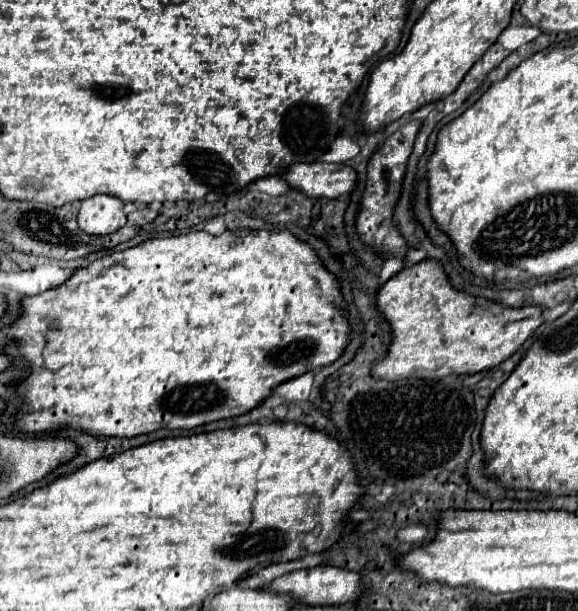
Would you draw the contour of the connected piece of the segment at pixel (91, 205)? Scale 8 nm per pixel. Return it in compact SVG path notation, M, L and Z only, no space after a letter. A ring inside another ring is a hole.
M94 195L82 201L76 223L92 235L108 235L126 223L124 203L110 195Z

